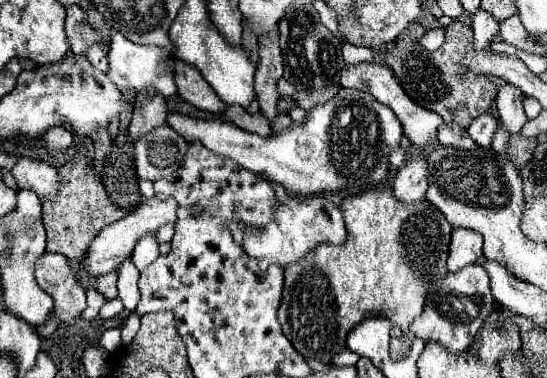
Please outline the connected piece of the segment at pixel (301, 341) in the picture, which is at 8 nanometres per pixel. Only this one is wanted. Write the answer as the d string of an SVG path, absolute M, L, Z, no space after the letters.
M386 184L382 188L364 192L360 198L344 198L342 212L348 230L348 242L344 246L320 244L316 250L300 258L300 262L292 262L284 268L286 280L278 320L284 336L308 360L330 362L334 354L346 348L348 332L370 316L388 318L392 324L406 330L424 310L428 286L444 278L448 272L446 258L452 226L448 226L448 220L430 202L424 200L404 206L392 198L392 188Z

